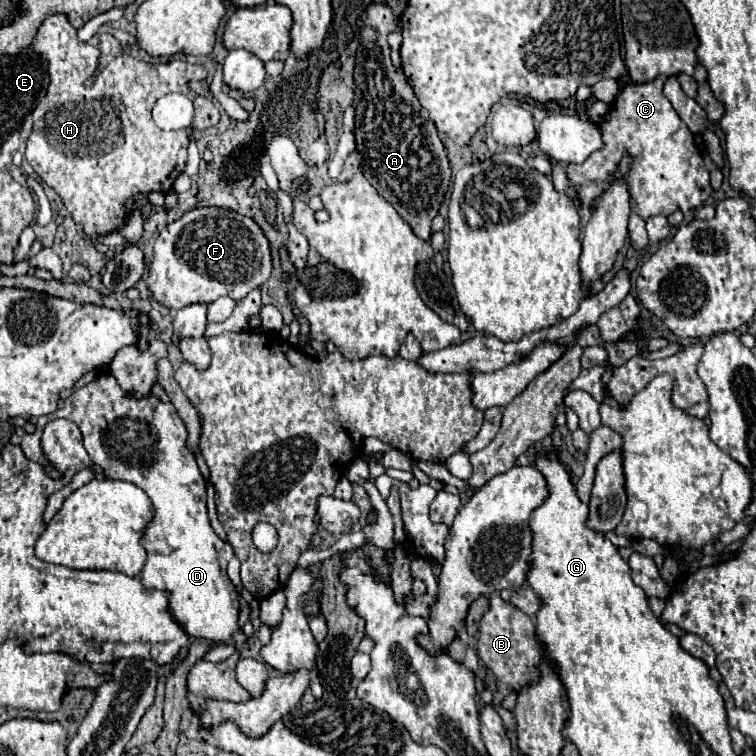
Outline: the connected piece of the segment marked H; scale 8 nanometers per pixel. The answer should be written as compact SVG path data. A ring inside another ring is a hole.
M52 15L44 19L44 23L38 29L38 35L34 37L32 49L40 53L44 59L48 59L50 85L48 85L46 97L42 99L42 103L36 105L32 113L34 131L26 145L26 159L34 167L38 177L60 195L72 219L84 227L84 233L90 241L100 235L114 233L122 229L128 219L130 209L126 207L126 201L130 201L134 195L150 195L152 191L168 193L176 177L184 171L184 165L188 159L188 153L186 153L188 133L170 135L156 129L150 115L154 103L162 95L174 93L174 91L188 95L196 109L191 127L198 130L218 125L220 109L210 99L190 91L186 61L172 60L168 63L152 65L124 54L110 61L100 73L96 73L98 55L100 55L98 49L82 43L76 35L76 29L68 23L64 15ZM86 79L91 79L92 85L85 86Z

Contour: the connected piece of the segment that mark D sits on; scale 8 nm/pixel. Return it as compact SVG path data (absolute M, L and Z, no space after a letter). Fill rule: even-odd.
M102 373L92 383L84 385L82 389L76 389L64 405L64 411L56 411L50 415L44 415L36 423L36 431L32 435L22 437L22 451L30 461L46 465L44 453L42 453L42 431L44 425L56 417L64 417L74 421L80 431L84 433L84 447L98 467L102 467L104 475L110 479L130 481L144 489L144 493L154 503L154 519L146 527L142 545L148 551L146 565L142 569L142 583L148 589L160 589L168 593L168 609L172 619L184 629L188 637L206 639L206 641L230 641L234 631L238 631L238 593L232 581L226 574L227 565L234 557L233 549L224 539L220 539L214 529L210 527L208 513L206 513L206 485L204 477L200 475L200 469L196 465L194 453L186 447L188 431L178 417L172 403L164 403L154 395L146 397L132 397L118 385L116 377L112 373Z

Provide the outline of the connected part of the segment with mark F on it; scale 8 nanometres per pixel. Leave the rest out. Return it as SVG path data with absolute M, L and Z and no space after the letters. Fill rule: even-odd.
M196 207L160 231L154 243L152 265L154 267L150 269L150 277L146 281L150 293L164 307L178 311L192 303L212 303L224 295L230 295L232 299L240 301L252 289L260 287L262 283L270 279L272 255L270 255L268 237L254 219L234 213L232 209L224 209L224 207Z

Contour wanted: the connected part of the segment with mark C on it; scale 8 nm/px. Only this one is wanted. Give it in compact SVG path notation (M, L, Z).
M664 77L642 85L626 85L614 99L608 115L600 121L602 149L594 151L584 163L566 167L566 175L576 189L576 201L584 209L594 209L596 201L616 181L616 171L624 155L630 155L630 171L626 185L630 193L630 209L644 221L652 215L672 215L676 209L682 213L698 209L710 195L710 175L704 167L702 155L694 143L694 135L680 121L670 101L662 95Z

